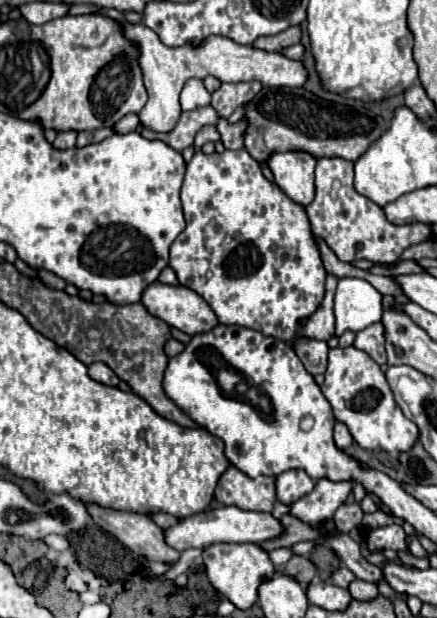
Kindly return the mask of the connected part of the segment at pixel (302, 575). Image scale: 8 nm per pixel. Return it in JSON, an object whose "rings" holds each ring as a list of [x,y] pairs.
{"rings":[[[297,555],[287,561],[287,565],[283,567],[283,573],[297,579],[301,585],[311,583],[311,579],[317,575],[315,565],[307,557],[297,557]]]}

